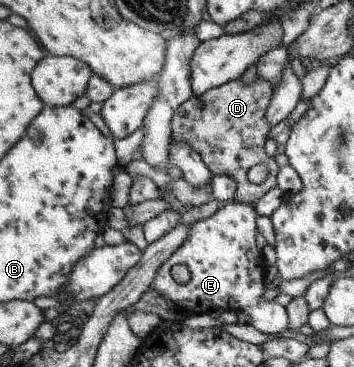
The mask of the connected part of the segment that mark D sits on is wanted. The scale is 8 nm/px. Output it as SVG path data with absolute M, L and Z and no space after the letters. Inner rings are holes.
M259 77L253 85L245 86L241 80L231 80L198 96L189 96L175 111L170 121L170 139L187 142L195 150L211 175L231 176L236 181L234 201L255 203L260 195L276 185L277 164L264 150L269 127L265 121L271 85ZM253 165L264 166L264 181L250 183L245 174Z

